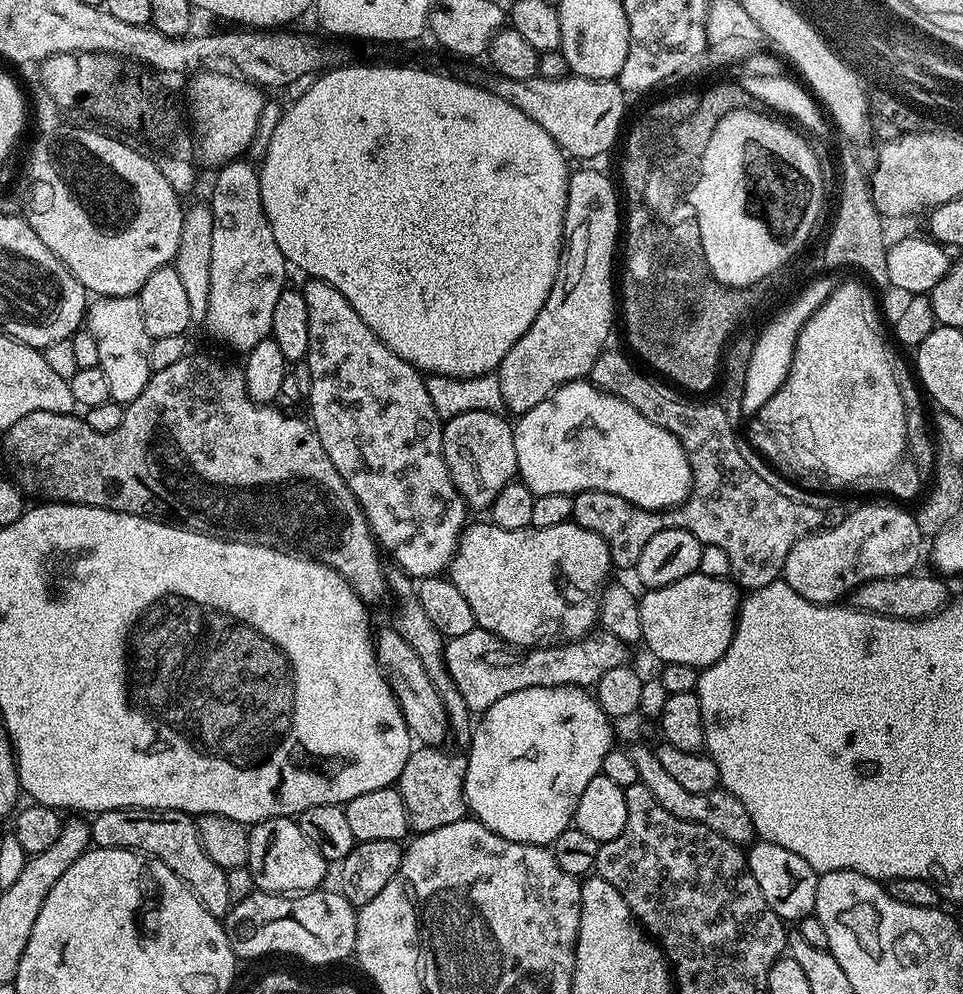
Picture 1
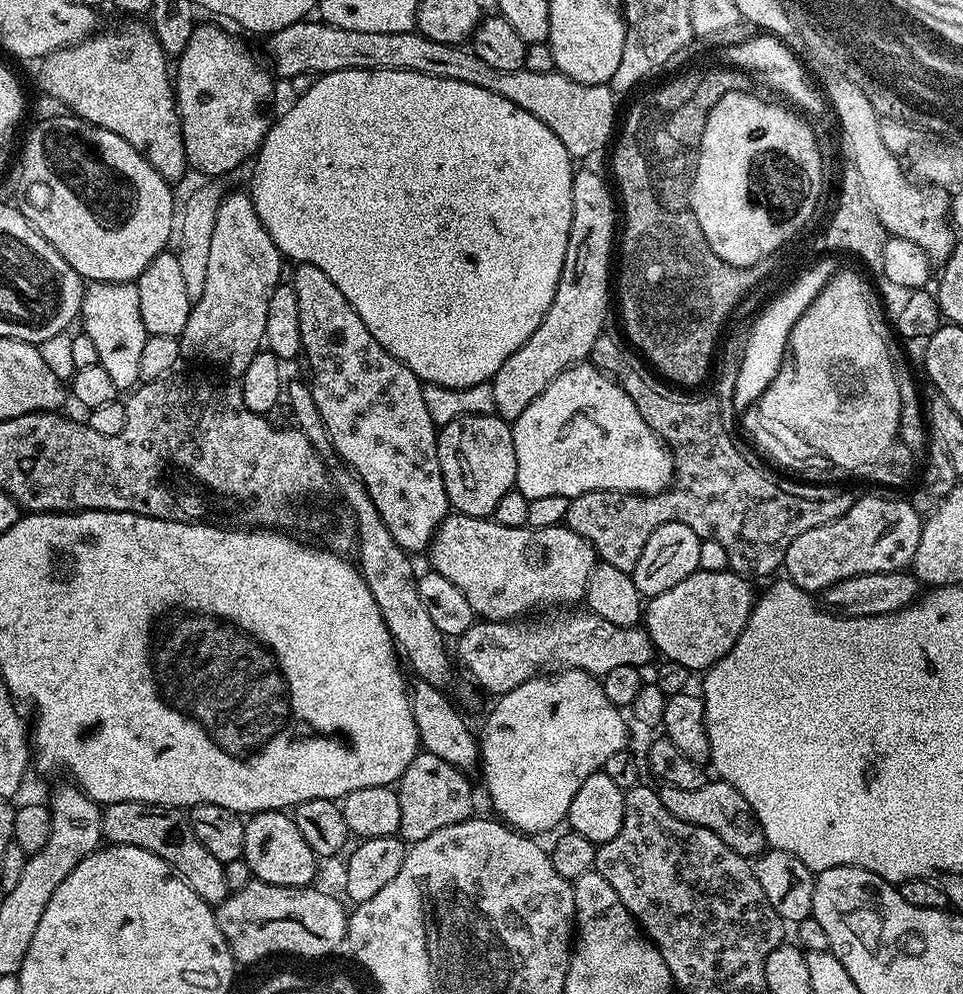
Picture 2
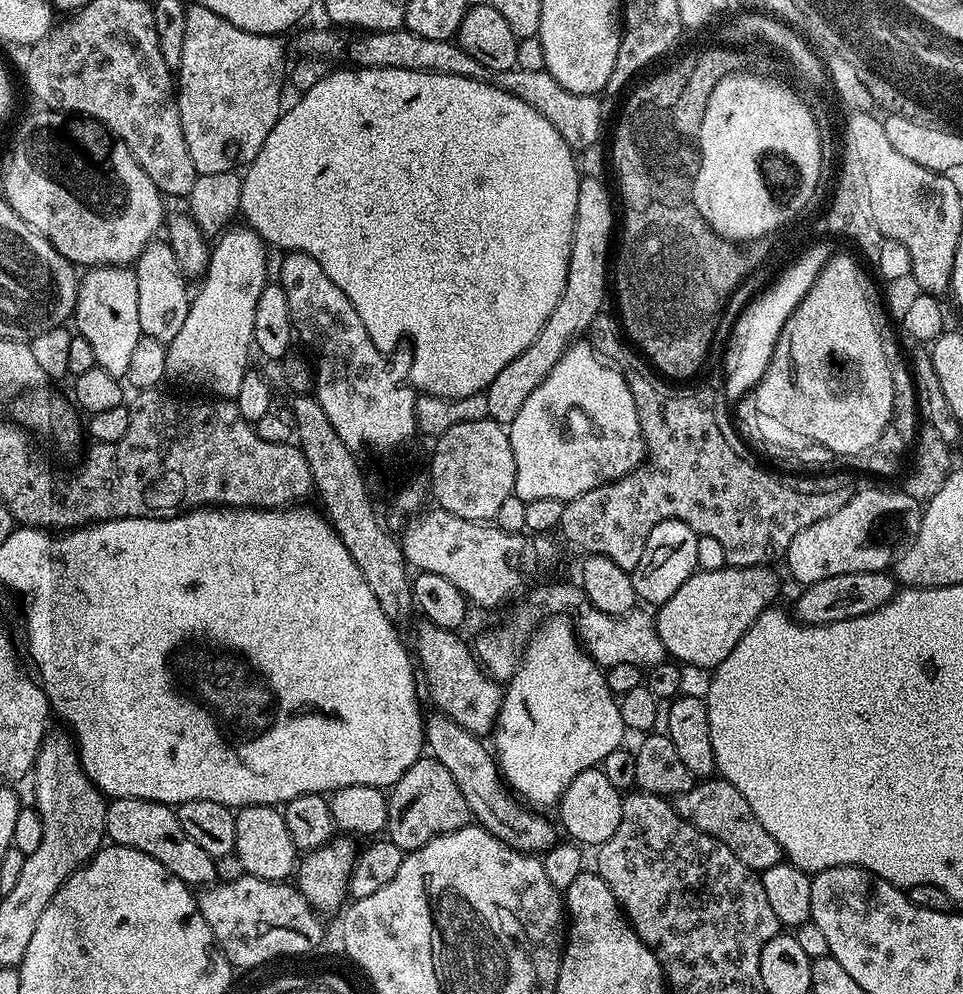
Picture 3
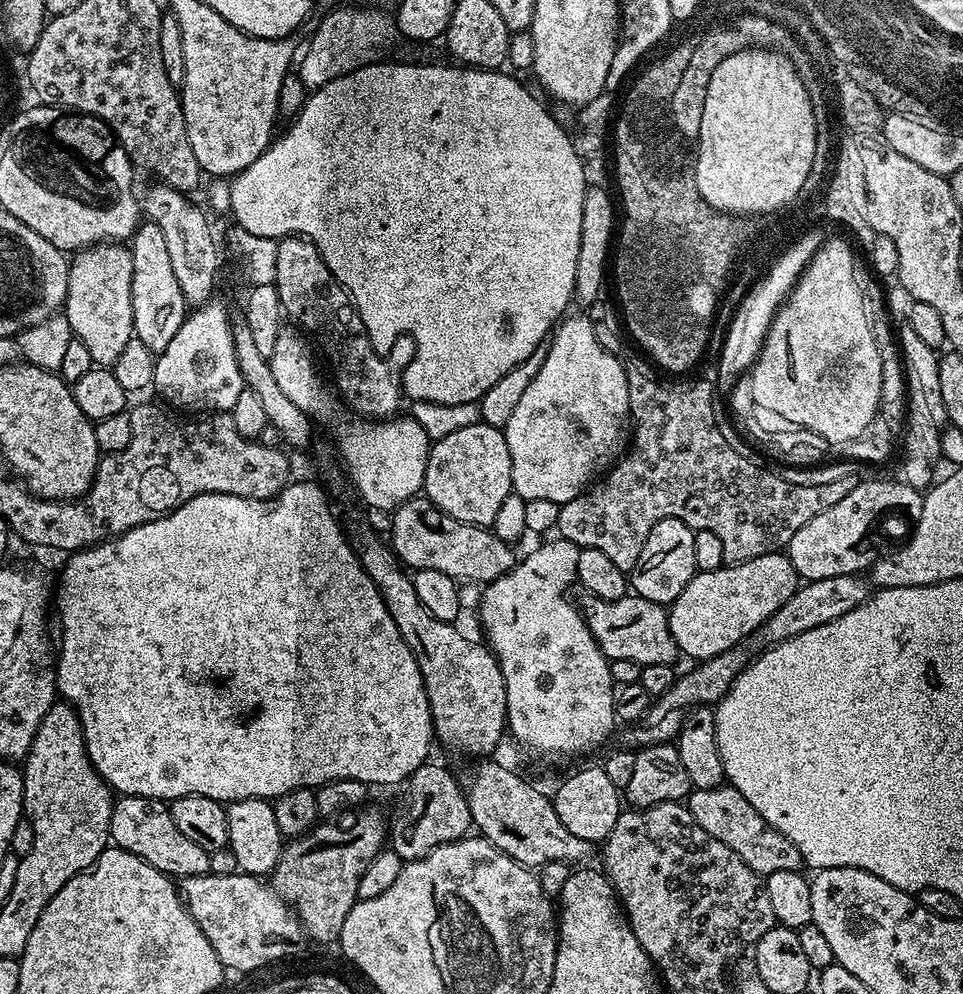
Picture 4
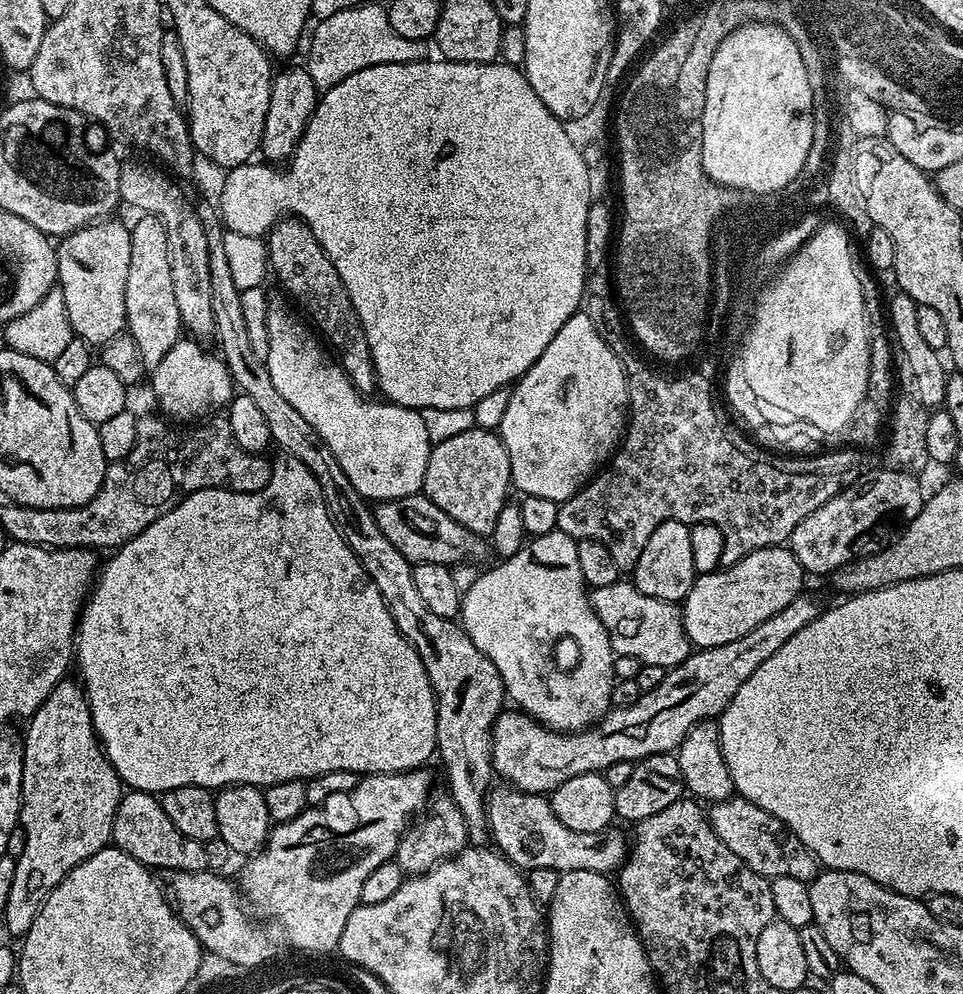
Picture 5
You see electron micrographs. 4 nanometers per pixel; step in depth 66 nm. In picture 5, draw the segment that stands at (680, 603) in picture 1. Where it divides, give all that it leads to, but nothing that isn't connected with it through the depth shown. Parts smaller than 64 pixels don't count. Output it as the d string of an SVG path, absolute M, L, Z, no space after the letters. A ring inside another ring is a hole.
M788 546L753 550L742 557L733 568L720 568L714 572L697 575L692 589L682 601L684 629L688 635L688 641L697 649L713 648L726 646L726 642L734 642L734 638L742 638L742 634L750 634L750 630L754 630L758 622L766 622L766 618L778 614L782 606L794 602L794 598L805 591L804 579L806 579L804 567L800 565L798 558Z

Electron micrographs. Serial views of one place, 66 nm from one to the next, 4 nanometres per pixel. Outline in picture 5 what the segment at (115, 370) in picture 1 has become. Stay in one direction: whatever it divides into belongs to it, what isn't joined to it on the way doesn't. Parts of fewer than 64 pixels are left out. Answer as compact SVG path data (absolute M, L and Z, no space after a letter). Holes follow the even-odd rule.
M117 218L97 220L55 245L56 278L73 333L89 346L109 344L125 331L126 274L130 274L131 227Z

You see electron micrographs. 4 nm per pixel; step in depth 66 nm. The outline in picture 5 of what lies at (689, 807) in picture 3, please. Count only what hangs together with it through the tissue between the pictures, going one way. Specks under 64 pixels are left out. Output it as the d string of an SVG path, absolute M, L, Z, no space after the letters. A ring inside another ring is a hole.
M733 794L727 800L715 801L706 812L710 826L714 834L750 870L754 870L759 876L769 878L798 878L799 880L813 881L818 875L818 861L814 853L802 846L800 839L785 826L774 814L762 810L762 806L754 806L749 800L739 794Z

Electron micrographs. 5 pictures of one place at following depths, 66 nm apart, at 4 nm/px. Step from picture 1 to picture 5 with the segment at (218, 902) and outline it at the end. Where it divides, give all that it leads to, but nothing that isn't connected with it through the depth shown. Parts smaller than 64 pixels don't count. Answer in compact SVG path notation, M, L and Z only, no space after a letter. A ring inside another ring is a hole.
M128 790L121 795L114 814L111 843L153 870L169 868L203 872L208 867L205 841L186 838L186 834L182 834L182 830L170 822L166 810L162 810L159 799L151 792Z

